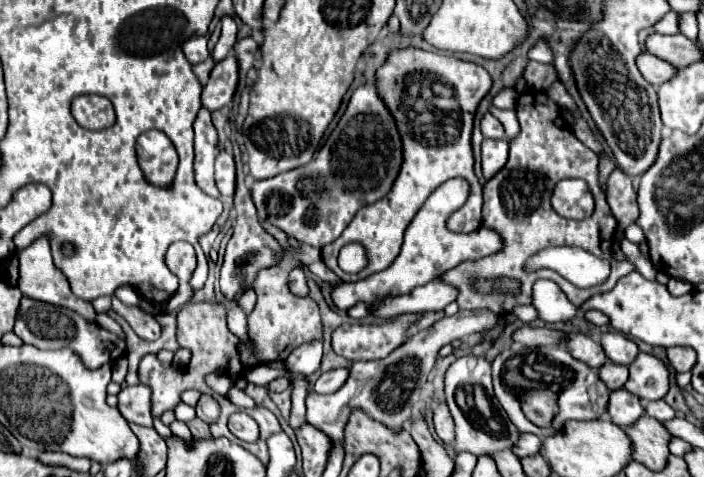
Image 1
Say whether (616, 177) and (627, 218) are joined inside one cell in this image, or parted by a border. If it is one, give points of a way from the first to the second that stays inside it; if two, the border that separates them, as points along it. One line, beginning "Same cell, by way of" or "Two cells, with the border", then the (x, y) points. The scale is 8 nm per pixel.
Same cell, by way of (614, 200)

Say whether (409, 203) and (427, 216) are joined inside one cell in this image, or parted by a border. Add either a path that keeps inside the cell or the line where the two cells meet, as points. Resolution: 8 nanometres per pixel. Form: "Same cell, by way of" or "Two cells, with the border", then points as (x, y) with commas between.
Two cells, with the border (402, 247), (407, 226), (413, 221), (416, 213), (421, 210), (429, 196), (439, 186), (447, 182)

